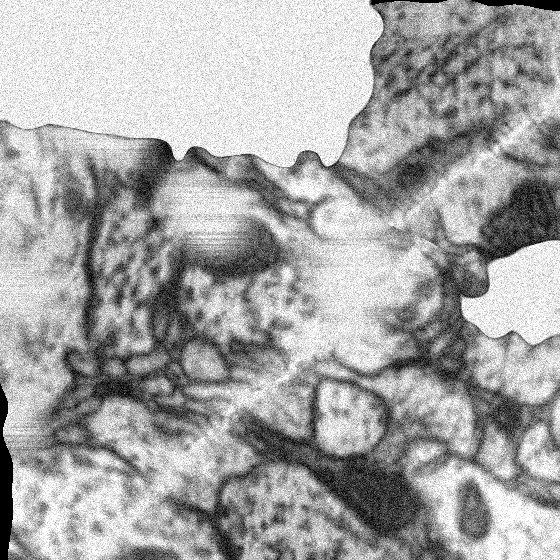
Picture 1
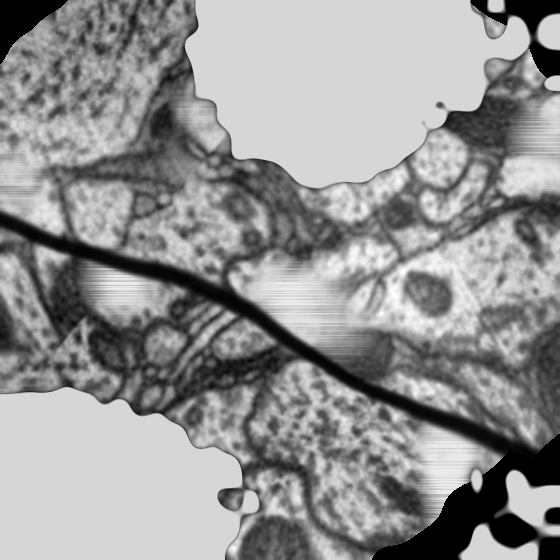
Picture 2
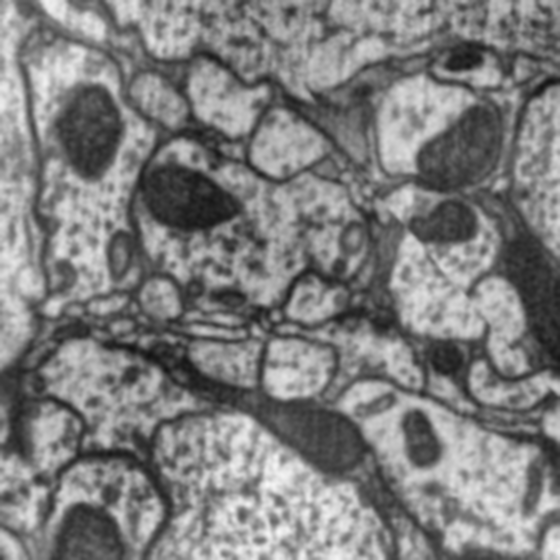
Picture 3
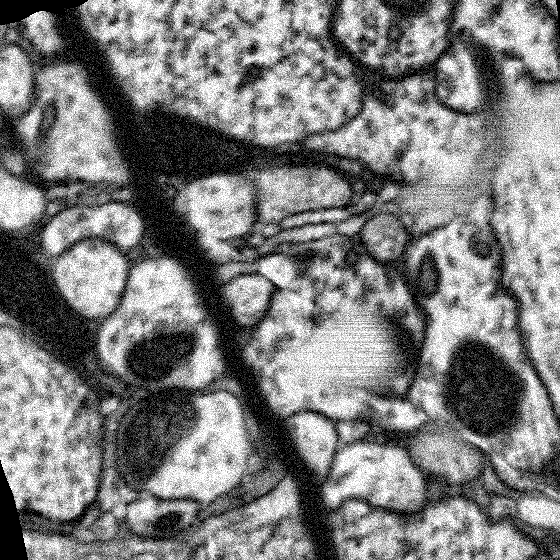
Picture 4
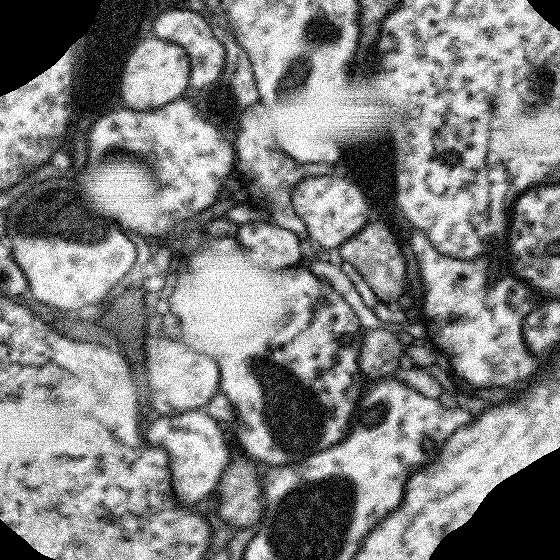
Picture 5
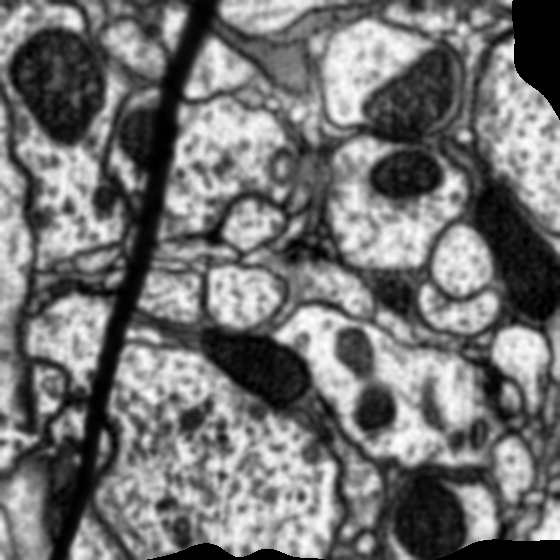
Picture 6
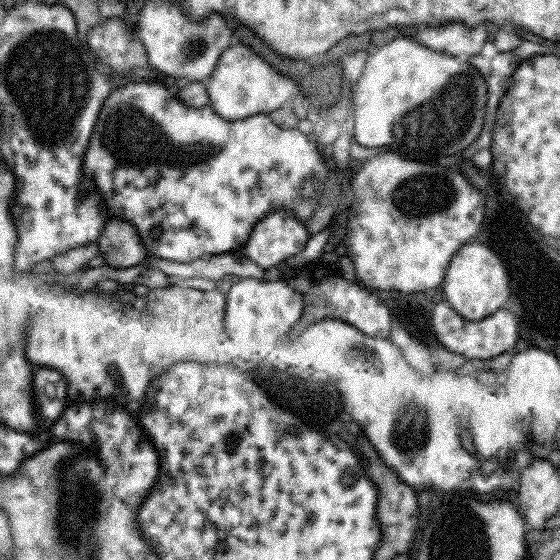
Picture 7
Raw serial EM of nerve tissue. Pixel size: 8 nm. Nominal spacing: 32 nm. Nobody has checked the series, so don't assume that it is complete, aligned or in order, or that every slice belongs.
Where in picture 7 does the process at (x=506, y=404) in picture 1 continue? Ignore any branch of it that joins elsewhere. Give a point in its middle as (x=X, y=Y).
(x=411, y=325)

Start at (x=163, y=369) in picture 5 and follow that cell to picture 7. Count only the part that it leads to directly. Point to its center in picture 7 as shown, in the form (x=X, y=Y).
(x=244, y=85)

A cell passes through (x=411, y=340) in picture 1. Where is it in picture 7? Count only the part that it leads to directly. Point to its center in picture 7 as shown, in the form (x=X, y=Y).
(x=281, y=236)

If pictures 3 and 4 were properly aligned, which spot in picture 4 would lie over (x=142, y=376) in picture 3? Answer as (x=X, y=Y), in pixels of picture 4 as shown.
(x=389, y=155)

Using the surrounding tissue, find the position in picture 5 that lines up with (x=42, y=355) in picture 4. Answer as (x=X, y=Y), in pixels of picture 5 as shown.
(x=67, y=79)

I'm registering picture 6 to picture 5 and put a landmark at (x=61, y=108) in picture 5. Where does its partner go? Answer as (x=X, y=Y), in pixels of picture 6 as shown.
(x=505, y=172)

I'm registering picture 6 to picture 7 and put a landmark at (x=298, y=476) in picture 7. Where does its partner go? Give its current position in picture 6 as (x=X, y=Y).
(x=259, y=453)

